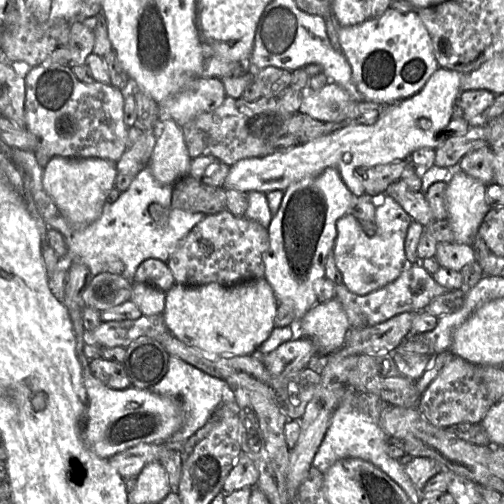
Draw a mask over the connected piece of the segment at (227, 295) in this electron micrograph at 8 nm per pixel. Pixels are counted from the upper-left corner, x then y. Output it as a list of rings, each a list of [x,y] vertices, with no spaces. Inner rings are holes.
[[[265,278],[233,285],[175,283],[165,294],[163,317],[168,330],[186,345],[209,354],[223,357],[253,354],[275,327],[278,300]]]

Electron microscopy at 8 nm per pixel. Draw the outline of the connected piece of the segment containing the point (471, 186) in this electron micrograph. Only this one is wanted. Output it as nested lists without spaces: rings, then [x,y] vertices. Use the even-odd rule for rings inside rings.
[[[455,169],[445,194],[447,219],[454,234],[453,242],[473,245],[479,227],[491,209],[486,197],[487,186]]]

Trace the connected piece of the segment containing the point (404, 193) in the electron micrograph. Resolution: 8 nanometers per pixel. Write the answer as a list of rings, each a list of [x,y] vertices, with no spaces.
[[[396,181],[387,187],[384,195],[393,198],[410,215],[412,220],[422,226],[428,226],[435,221],[425,194],[421,191],[410,191],[403,182]]]

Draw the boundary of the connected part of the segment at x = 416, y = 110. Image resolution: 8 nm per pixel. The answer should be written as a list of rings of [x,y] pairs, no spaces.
[[[446,68],[439,69],[431,76],[421,91],[410,98],[384,106],[383,113],[373,125],[351,124],[306,143],[300,143],[285,153],[242,159],[230,166],[224,187],[242,192],[268,193],[274,190],[285,191],[291,184],[306,178],[319,176],[326,168],[336,169],[345,185],[355,197],[365,194],[362,177],[357,174],[358,167],[373,167],[396,161],[409,160],[411,154],[422,147],[439,148],[446,141],[446,127],[452,119],[452,108],[461,94],[461,78],[465,74]]]

